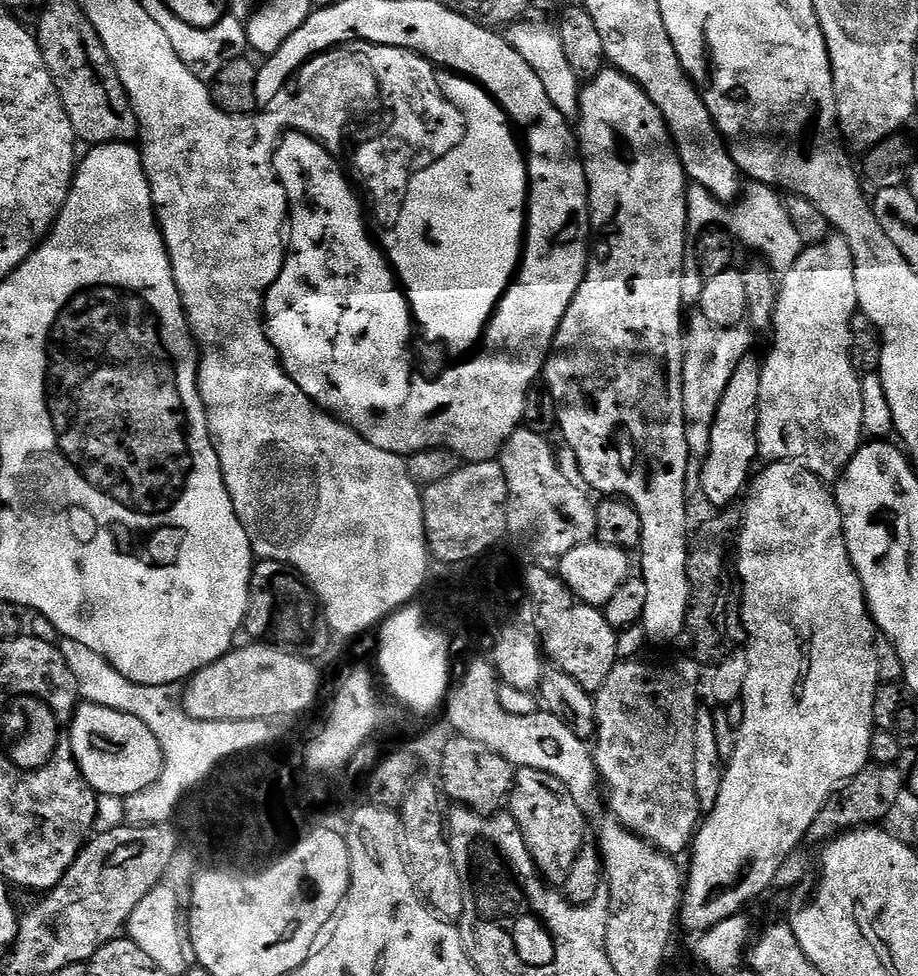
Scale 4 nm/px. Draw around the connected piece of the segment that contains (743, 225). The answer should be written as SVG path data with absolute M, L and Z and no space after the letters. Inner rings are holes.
M749 183L735 201L736 209L729 214L728 224L726 223L727 231L731 232L741 245L744 243L746 247L753 248L765 260L761 261L776 274L790 271L806 247L802 238L798 238L795 233L785 201L782 196L780 200L780 196L781 193L769 185Z

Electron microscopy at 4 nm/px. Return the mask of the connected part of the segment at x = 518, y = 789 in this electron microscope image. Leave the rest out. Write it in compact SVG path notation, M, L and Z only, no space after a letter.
M517 768L510 797L510 815L514 822L518 822L518 830L522 830L522 838L540 875L549 885L563 886L566 874L570 874L570 866L574 864L574 858L578 858L578 850L586 843L586 817L578 802L574 802L570 790L566 790L566 786L558 782L558 778L542 770Z

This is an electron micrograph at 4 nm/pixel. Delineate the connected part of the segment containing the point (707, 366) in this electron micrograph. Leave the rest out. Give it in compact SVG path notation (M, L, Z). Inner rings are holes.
M700 307L691 308L685 319L683 340L683 418L689 457L700 460L708 452L715 413L726 386L738 362L753 351L756 332L749 321L735 324L734 327L716 328Z

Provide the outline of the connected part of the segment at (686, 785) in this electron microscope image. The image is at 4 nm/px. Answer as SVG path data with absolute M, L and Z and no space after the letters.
M644 658L621 659L610 670L606 682L594 693L596 701L596 735L594 737L594 759L596 774L600 777L603 795L606 797L606 808L613 817L619 820L629 832L635 832L643 840L647 840L661 852L669 856L679 857L679 852L687 853L694 839L694 833L701 823L702 813L698 806L698 794L694 794L694 746L696 745L696 718L701 711L700 692L696 687L700 684L702 665L695 658L676 660L673 664L647 664Z

